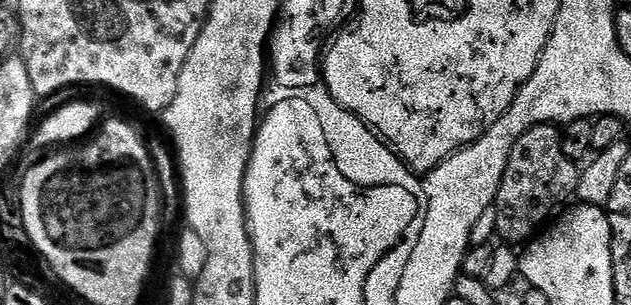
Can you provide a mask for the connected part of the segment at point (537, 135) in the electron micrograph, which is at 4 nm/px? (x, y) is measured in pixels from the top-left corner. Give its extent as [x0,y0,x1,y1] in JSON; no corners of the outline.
[494,124,580,246]

